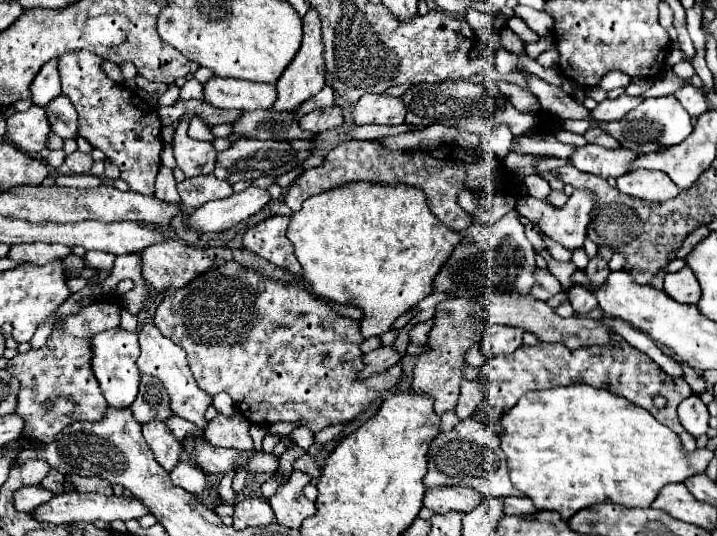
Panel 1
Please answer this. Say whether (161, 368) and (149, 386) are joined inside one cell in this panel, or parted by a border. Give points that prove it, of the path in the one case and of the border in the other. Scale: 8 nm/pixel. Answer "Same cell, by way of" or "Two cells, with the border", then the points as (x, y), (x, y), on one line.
Two cells, with the border (141, 374), (155, 376), (158, 380), (162, 381), (171, 400), (170, 408), (173, 414)

